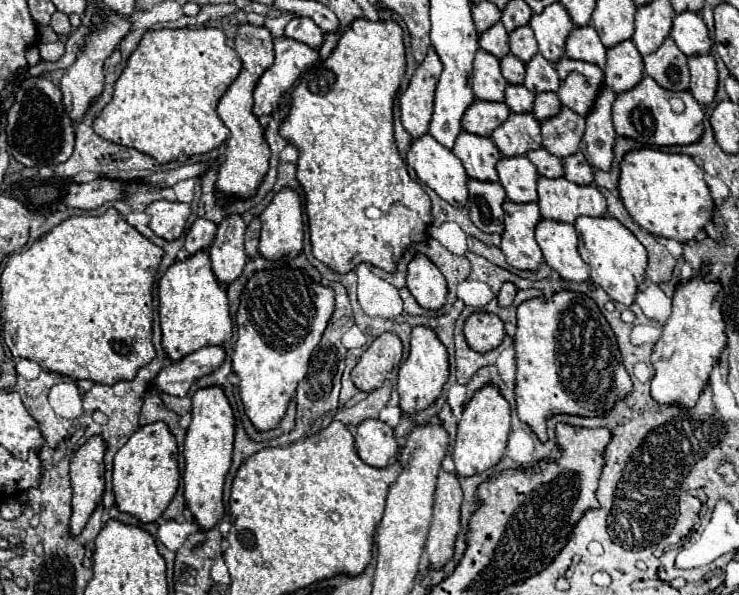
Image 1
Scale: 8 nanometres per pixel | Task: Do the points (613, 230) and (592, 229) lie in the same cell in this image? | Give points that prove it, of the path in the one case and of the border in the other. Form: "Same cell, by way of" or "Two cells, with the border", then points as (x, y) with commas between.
Same cell, by way of (612, 238)

